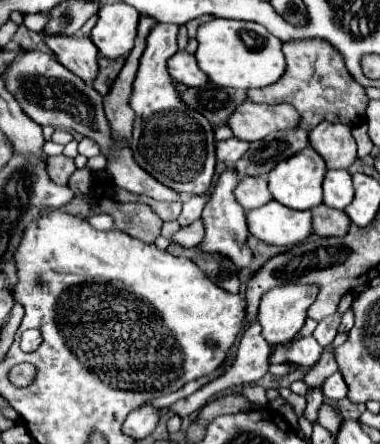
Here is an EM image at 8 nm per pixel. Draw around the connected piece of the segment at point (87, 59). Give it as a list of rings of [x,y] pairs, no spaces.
[[[41,32],[41,36],[67,70],[71,70],[85,82],[91,82],[91,78],[95,78],[99,70],[97,66],[99,50],[91,42],[91,38],[87,36],[67,38],[65,34],[45,34],[45,32]]]

